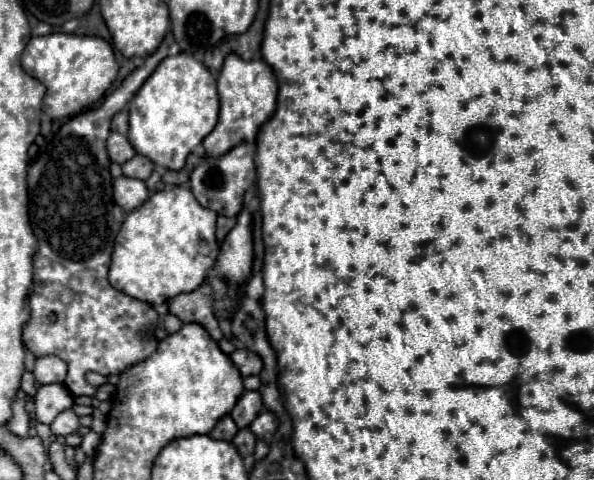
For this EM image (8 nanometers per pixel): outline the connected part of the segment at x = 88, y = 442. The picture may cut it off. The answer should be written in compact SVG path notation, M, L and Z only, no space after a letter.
M89 430L89 432L83 436L83 440L81 440L79 446L83 448L83 452L85 452L89 458L95 456L95 450L97 450L97 446L99 446L99 434L93 432L93 430Z

